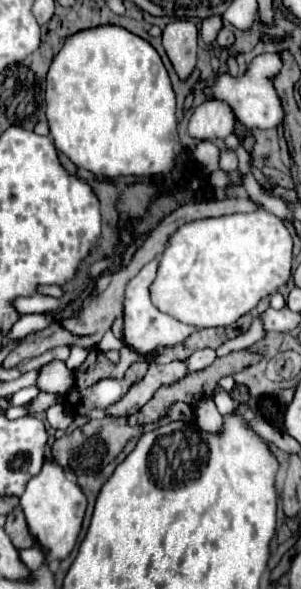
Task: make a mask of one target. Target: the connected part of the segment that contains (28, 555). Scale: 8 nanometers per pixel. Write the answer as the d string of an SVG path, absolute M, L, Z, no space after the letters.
M39 547L21 549L21 551L19 551L19 557L21 557L21 563L23 563L27 569L31 569L31 571L39 569L39 567L45 563L45 555L43 555L43 551L41 551Z

